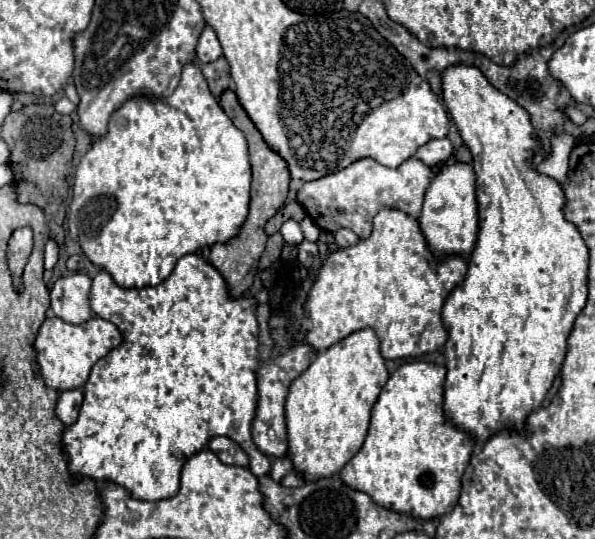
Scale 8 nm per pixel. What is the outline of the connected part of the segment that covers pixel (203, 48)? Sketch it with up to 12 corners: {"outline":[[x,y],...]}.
{"outline":[[210,25],[202,31],[196,53],[200,63],[222,55],[220,41]]}

